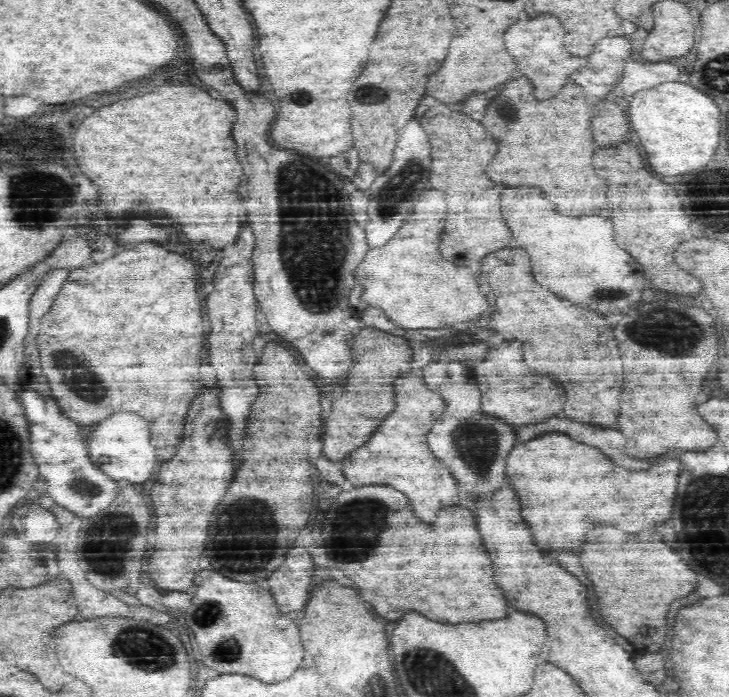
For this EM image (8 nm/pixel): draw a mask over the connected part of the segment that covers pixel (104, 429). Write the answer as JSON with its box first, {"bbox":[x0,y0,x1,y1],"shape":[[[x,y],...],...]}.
{"bbox":[76,410,158,483],"shape":[[[118,410],[112,412],[112,416],[106,416],[102,420],[98,420],[96,424],[76,424],[80,435],[83,435],[85,443],[85,451],[87,452],[90,462],[99,468],[106,476],[119,483],[143,483],[158,456],[156,456],[156,448],[150,442],[150,424],[146,422],[144,416],[140,416],[138,412],[132,410]]]}

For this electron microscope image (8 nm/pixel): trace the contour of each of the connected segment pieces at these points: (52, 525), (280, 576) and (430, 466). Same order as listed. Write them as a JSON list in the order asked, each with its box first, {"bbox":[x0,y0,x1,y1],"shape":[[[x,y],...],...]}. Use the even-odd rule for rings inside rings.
[{"bbox":[10,506,58,544],"shape":[[[40,506],[24,508],[10,522],[12,522],[12,528],[18,530],[19,535],[24,536],[33,544],[46,544],[56,538],[58,520],[56,520],[54,513],[46,510],[46,508],[40,508]]]},{"bbox":[266,542,312,612],"shape":[[[294,542],[294,548],[290,548],[284,554],[282,564],[266,578],[268,586],[270,586],[270,592],[274,594],[274,598],[278,602],[278,608],[282,612],[300,610],[306,604],[308,590],[310,590],[310,576],[312,576],[312,558],[310,558],[310,554],[304,548],[296,548],[296,542]]]},{"bbox":[342,378,460,522],"shape":[[[422,378],[395,379],[391,388],[395,393],[394,412],[384,417],[376,432],[371,432],[372,436],[364,440],[364,446],[356,448],[352,456],[343,460],[342,470],[351,484],[356,486],[392,484],[404,494],[408,492],[408,498],[416,514],[422,520],[432,522],[438,516],[440,508],[458,504],[460,496],[458,496],[458,480],[452,476],[450,468],[430,452],[426,440],[426,434],[432,430],[432,424],[442,416],[442,412],[446,412],[447,404],[438,393],[426,388]],[[366,450],[370,454],[366,454]]]}]

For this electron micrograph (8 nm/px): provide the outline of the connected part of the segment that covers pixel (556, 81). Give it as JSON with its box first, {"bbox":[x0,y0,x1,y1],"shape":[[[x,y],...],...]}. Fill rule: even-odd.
{"bbox":[504,12,587,98],"shape":[[[546,12],[538,14],[536,18],[518,20],[510,24],[504,32],[504,42],[508,52],[518,60],[518,64],[522,66],[520,70],[536,82],[538,98],[548,98],[556,94],[565,85],[566,80],[570,80],[569,74],[587,63],[587,57],[572,56],[562,44],[562,40],[564,40],[564,28],[560,20]]]}

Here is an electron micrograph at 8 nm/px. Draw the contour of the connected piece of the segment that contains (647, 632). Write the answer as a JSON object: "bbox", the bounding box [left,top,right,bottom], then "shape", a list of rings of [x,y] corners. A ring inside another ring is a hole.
{"bbox":[580,524,696,654],"shape":[[[594,524],[586,532],[584,544],[580,544],[580,558],[584,572],[588,572],[592,580],[592,588],[596,588],[596,600],[600,600],[600,608],[604,608],[606,622],[628,638],[640,654],[664,652],[664,644],[668,644],[668,628],[664,628],[664,624],[668,624],[668,606],[676,596],[684,596],[696,586],[696,574],[686,560],[666,546],[664,540],[628,540],[620,528],[612,528],[610,524]]]}

